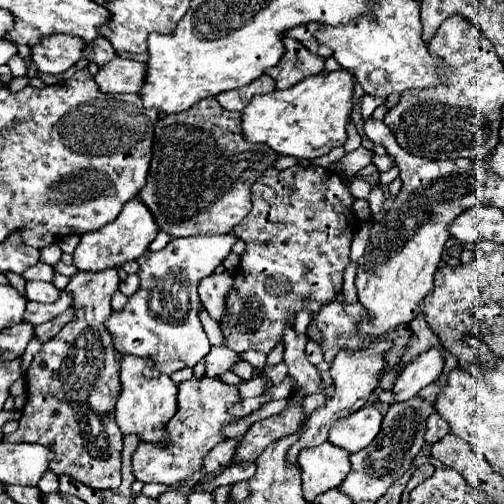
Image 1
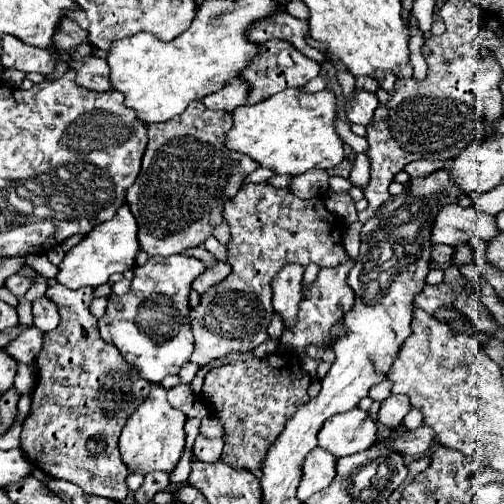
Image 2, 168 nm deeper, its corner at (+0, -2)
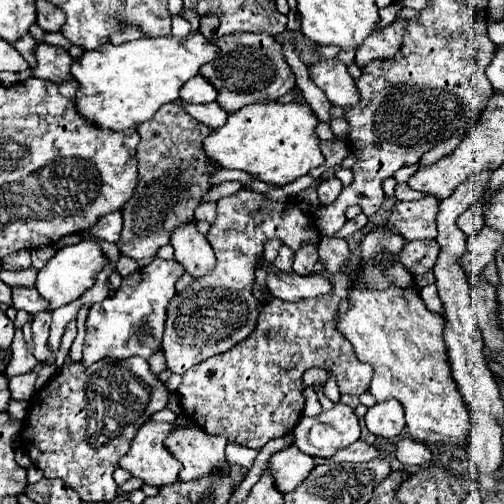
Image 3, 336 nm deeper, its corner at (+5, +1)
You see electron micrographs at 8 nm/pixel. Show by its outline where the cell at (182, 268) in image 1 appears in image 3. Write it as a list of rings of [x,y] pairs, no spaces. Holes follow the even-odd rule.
[[[154,258],[152,264],[138,268],[122,280],[118,292],[98,304],[92,304],[86,320],[82,364],[92,366],[98,360],[124,360],[130,356],[150,358],[160,350],[162,328],[166,320],[166,304],[176,294],[174,284],[184,274],[176,260]]]

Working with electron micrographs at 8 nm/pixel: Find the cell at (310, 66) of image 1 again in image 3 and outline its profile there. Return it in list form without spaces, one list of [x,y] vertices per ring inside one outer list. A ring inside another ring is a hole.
[[[238,32],[222,38],[214,38],[218,46],[218,56],[200,68],[200,74],[216,88],[216,102],[228,112],[238,112],[248,104],[272,102],[290,92],[296,84],[296,78],[290,66],[284,60],[282,46],[274,36],[266,32]]]

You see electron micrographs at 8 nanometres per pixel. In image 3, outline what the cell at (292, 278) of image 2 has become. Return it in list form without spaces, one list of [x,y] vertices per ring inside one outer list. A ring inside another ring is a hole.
[[[280,246],[280,250],[278,250],[278,256],[276,256],[276,260],[274,260],[274,264],[276,264],[276,268],[278,270],[284,270],[284,272],[290,272],[292,270],[292,260],[294,260],[294,252],[288,248],[288,246]]]

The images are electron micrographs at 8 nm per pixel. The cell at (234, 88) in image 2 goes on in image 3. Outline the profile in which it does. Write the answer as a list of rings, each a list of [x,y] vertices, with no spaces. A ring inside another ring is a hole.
[[[194,76],[180,88],[180,100],[190,104],[208,104],[216,100],[216,90],[210,82],[206,82],[206,78]]]

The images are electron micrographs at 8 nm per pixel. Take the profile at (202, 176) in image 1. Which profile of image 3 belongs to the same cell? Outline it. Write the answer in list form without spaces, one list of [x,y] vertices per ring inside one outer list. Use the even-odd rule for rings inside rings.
[[[164,104],[154,118],[138,128],[140,142],[136,146],[140,182],[134,200],[122,208],[122,232],[118,240],[120,254],[142,260],[154,258],[158,248],[168,244],[170,232],[182,224],[194,222],[194,210],[202,196],[210,190],[210,176],[218,170],[202,156],[202,142],[210,128],[194,120],[176,104]]]

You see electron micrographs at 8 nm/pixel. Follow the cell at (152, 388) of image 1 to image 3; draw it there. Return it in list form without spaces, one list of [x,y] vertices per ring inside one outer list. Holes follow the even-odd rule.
[[[148,420],[136,434],[130,450],[120,458],[118,466],[140,478],[148,486],[168,486],[180,482],[182,464],[164,450],[164,438],[172,432],[172,424]]]

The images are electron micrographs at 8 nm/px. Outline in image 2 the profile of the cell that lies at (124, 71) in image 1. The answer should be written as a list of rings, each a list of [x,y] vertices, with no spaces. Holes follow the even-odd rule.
[[[95,55],[85,57],[83,61],[73,61],[71,69],[77,71],[77,83],[89,91],[111,91],[111,71],[105,59]]]

